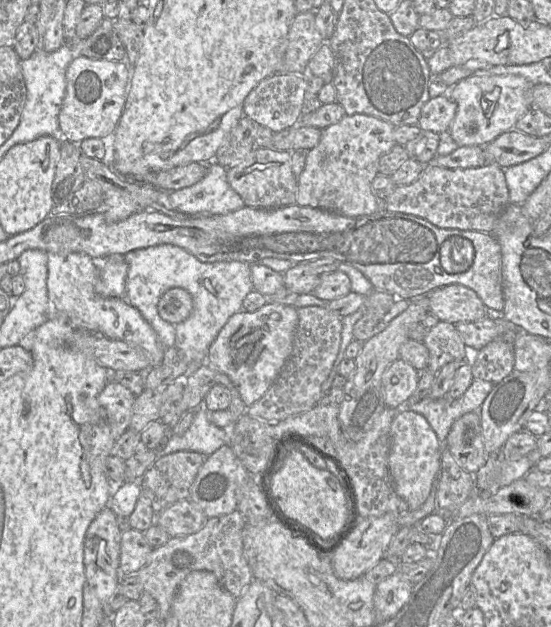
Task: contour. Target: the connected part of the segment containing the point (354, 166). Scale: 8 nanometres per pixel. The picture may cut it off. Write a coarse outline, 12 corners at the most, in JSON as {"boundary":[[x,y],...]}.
{"boundary":[[346,114],[324,129],[296,203],[375,213],[392,124]]}

